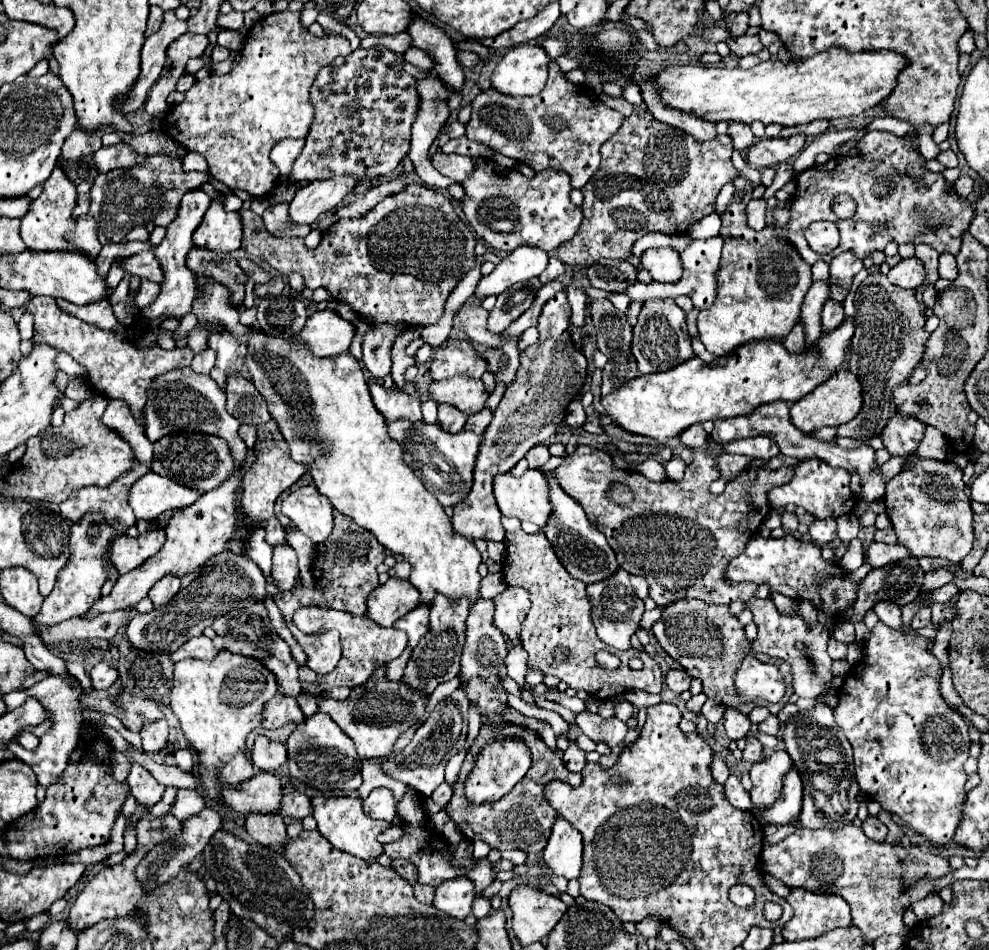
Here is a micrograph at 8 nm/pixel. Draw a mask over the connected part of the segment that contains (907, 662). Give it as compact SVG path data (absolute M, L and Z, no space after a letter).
M878 622L864 646L860 664L850 670L838 692L840 702L834 710L834 718L852 744L860 790L872 796L884 810L896 814L910 830L926 836L934 844L948 844L964 816L964 784L968 776L962 764L968 758L970 738L964 716L950 710L940 696L940 664L938 658L928 652L928 642L932 640L892 632L886 624Z

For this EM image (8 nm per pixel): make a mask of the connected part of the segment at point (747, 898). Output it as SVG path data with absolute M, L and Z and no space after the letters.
M736 884L730 888L730 900L736 906L750 906L754 902L754 892L746 884Z

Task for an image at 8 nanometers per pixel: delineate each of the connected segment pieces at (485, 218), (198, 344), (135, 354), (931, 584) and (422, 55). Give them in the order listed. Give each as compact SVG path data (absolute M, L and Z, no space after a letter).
M476 158L474 166L474 172L460 182L466 192L460 206L478 238L488 242L494 250L512 252L514 248L526 244L556 244L538 246L550 252L578 232L582 212L570 200L572 186L566 172L548 168L546 178L534 176L528 180L518 170L502 168L488 158Z
M198 326L198 328L194 328L194 330L188 334L188 338L190 338L188 346L190 346L194 352L202 352L204 348L208 348L208 336L210 336L210 332L208 332L206 328Z
M46 296L30 298L26 304L26 312L34 316L32 344L50 344L56 350L70 354L80 366L86 368L88 388L94 388L98 394L106 398L126 400L134 420L140 426L144 426L144 408L152 380L170 370L190 366L194 358L194 352L190 348L174 348L174 350L162 350L160 346L142 348L138 344L142 338L142 330L134 330L134 328L126 328L122 332L100 330L98 326L88 324L60 310L54 298L46 298Z
M938 568L938 570L926 574L926 578L924 578L924 586L922 586L922 588L932 588L932 590L936 590L936 588L948 584L948 582L954 582L954 574L952 574L952 570L948 570L948 568Z
M408 48L404 52L404 60L418 66L418 68L424 68L424 70L432 70L434 68L434 62L430 60L430 56L418 48Z

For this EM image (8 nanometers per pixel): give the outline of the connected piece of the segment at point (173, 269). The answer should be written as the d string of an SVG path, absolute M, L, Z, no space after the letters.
M192 190L192 192L184 194L184 200L180 202L176 220L172 220L166 226L166 236L164 236L162 244L154 250L158 260L160 260L160 264L162 264L162 270L164 270L164 284L162 284L162 292L156 298L156 302L152 302L148 308L142 310L142 314L146 318L174 316L174 318L180 320L184 314L188 314L192 310L192 302L196 298L196 288L194 288L192 272L186 268L184 260L186 260L186 254L192 248L192 234L200 226L200 222L202 222L202 218L204 218L208 208L210 208L210 198L202 190Z

